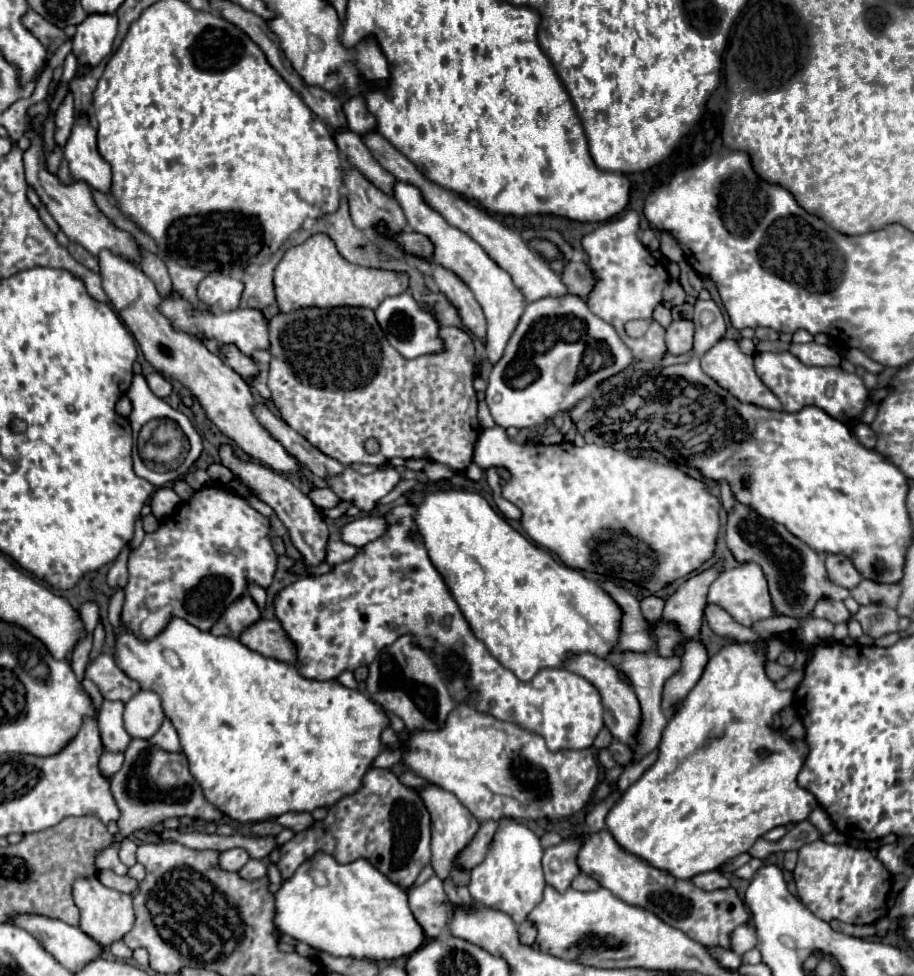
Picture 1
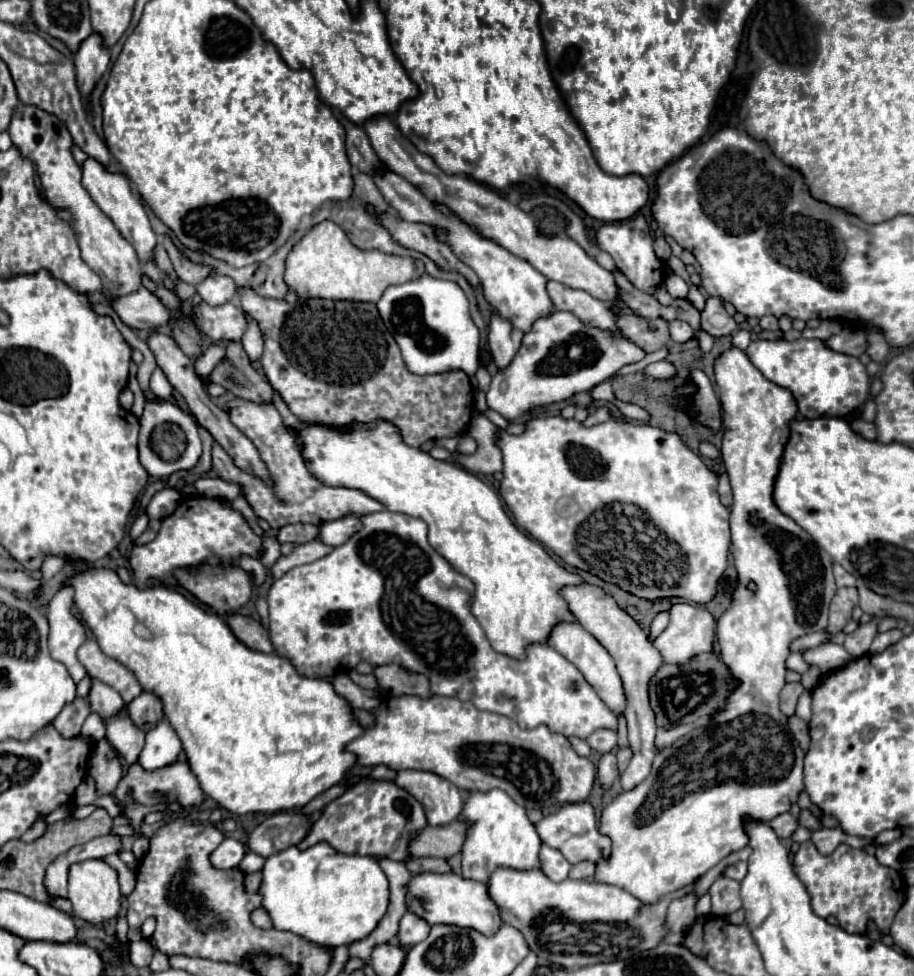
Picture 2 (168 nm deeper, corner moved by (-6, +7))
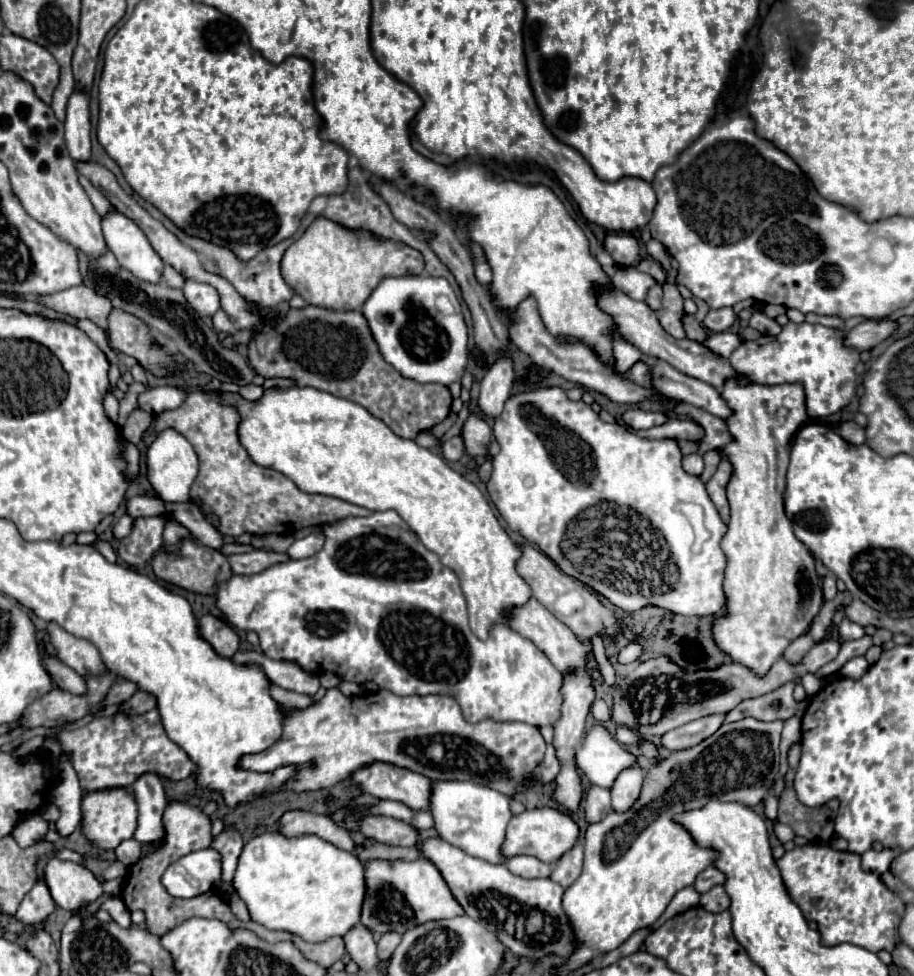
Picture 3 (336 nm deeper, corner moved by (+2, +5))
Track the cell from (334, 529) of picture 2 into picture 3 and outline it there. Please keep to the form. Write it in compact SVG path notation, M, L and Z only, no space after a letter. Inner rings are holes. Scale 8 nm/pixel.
M322 531L310 533L308 537L294 541L292 547L288 549L288 555L290 555L292 559L306 559L306 557L312 557L314 553L318 553L318 551L324 547L324 541L326 541L326 535L324 535Z

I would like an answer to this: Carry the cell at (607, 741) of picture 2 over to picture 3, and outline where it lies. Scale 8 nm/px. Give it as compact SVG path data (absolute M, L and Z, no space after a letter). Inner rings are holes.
M548 745L546 749L546 761L542 761L542 785L554 781L554 777L560 773L560 759L556 755L556 749L552 745Z

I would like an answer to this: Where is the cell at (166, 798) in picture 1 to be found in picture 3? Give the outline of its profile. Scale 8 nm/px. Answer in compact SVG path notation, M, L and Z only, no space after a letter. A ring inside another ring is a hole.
M40 877L34 883L34 887L26 893L26 897L22 899L14 917L24 921L24 923L36 925L36 923L42 923L54 909L56 909L56 905L54 905L54 899L50 895L50 889L46 887L44 877Z

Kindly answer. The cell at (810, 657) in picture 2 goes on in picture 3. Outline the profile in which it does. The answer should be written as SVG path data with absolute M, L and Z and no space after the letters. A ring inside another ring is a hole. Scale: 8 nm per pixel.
M852 657L850 661L846 661L838 675L840 677L862 677L862 673L868 669L868 661L864 657Z

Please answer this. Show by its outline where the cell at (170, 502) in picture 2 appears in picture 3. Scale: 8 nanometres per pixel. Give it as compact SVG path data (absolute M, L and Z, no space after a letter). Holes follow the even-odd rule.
M138 495L138 497L128 499L126 513L134 519L138 519L138 517L158 517L158 515L166 515L166 503L160 497Z

